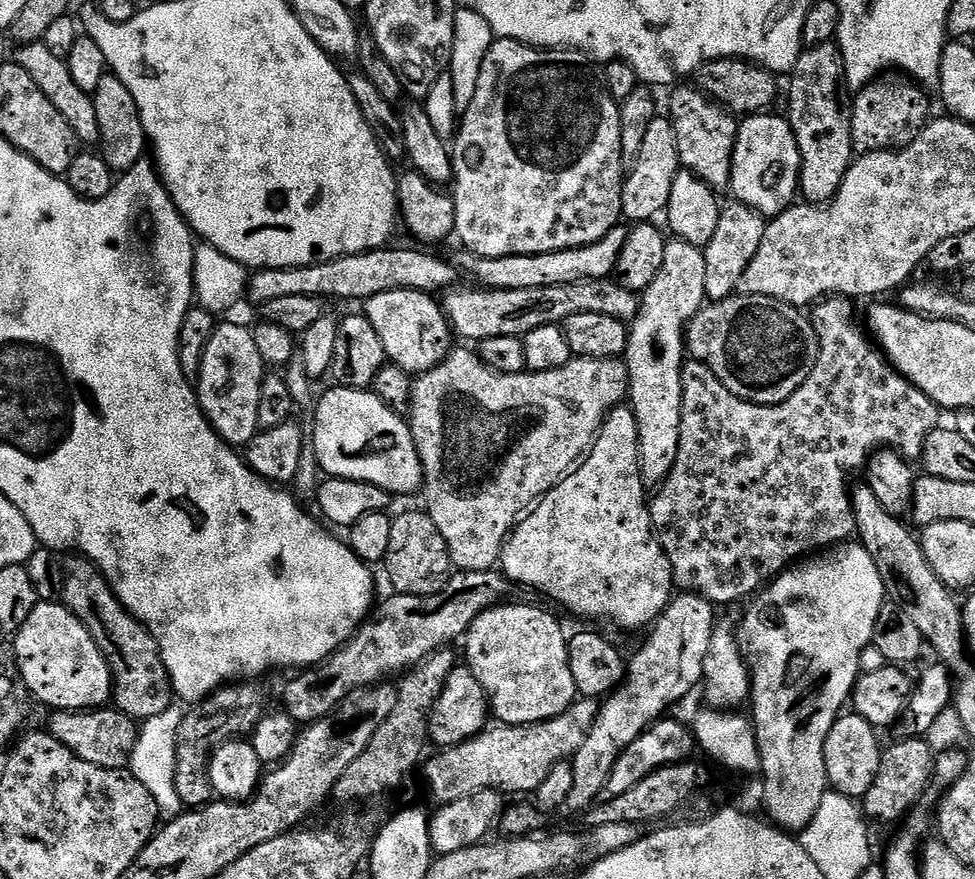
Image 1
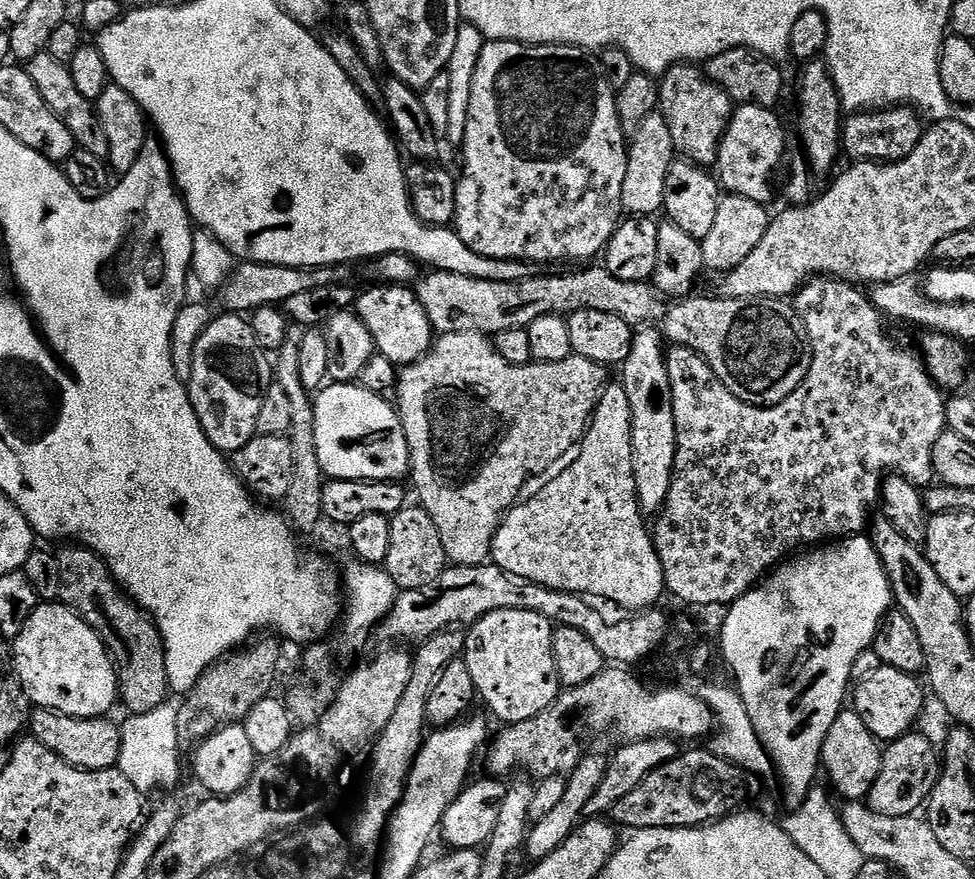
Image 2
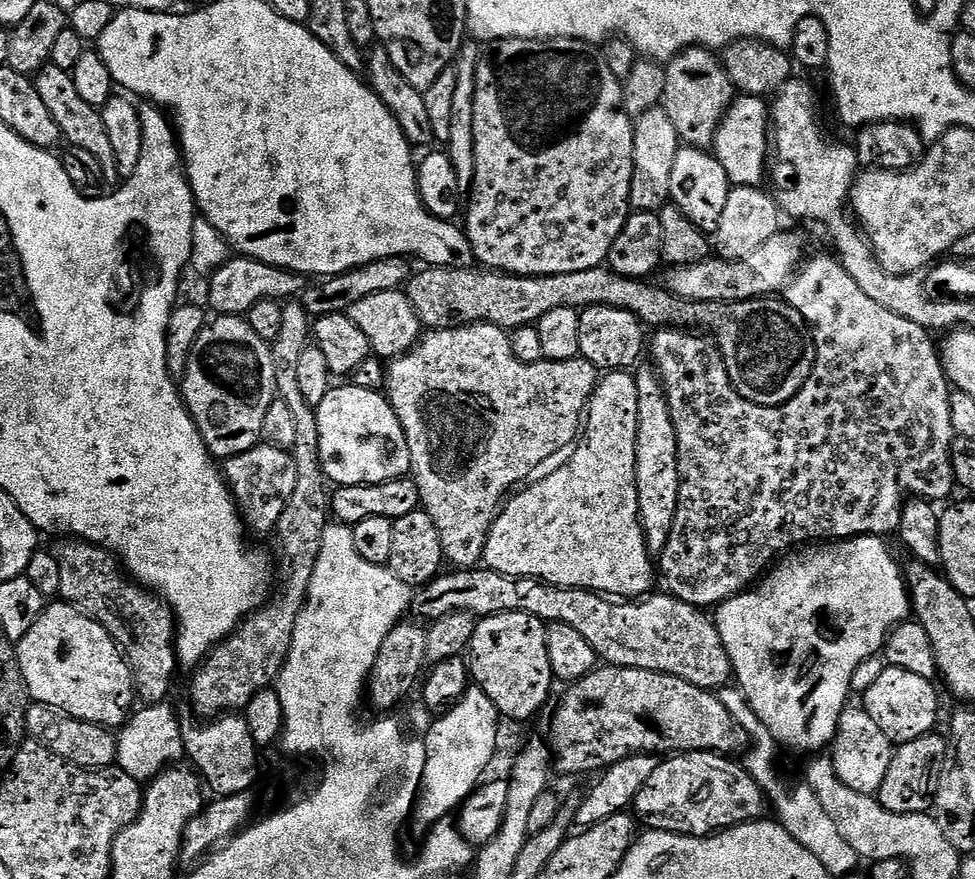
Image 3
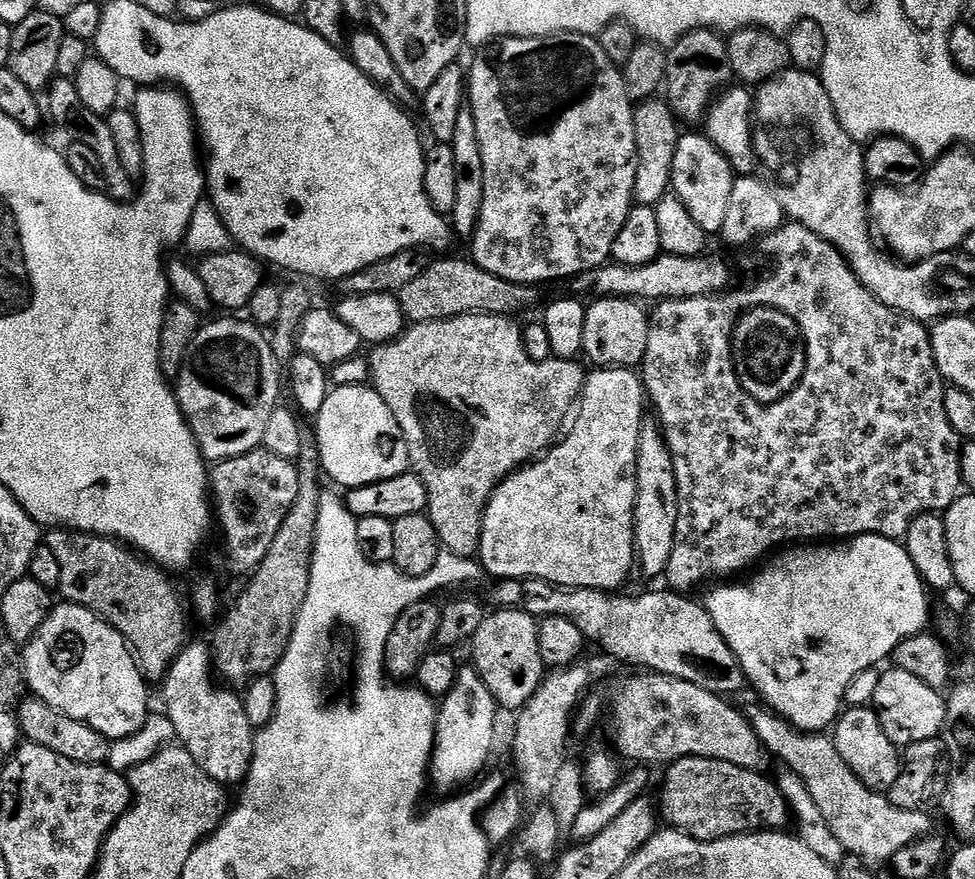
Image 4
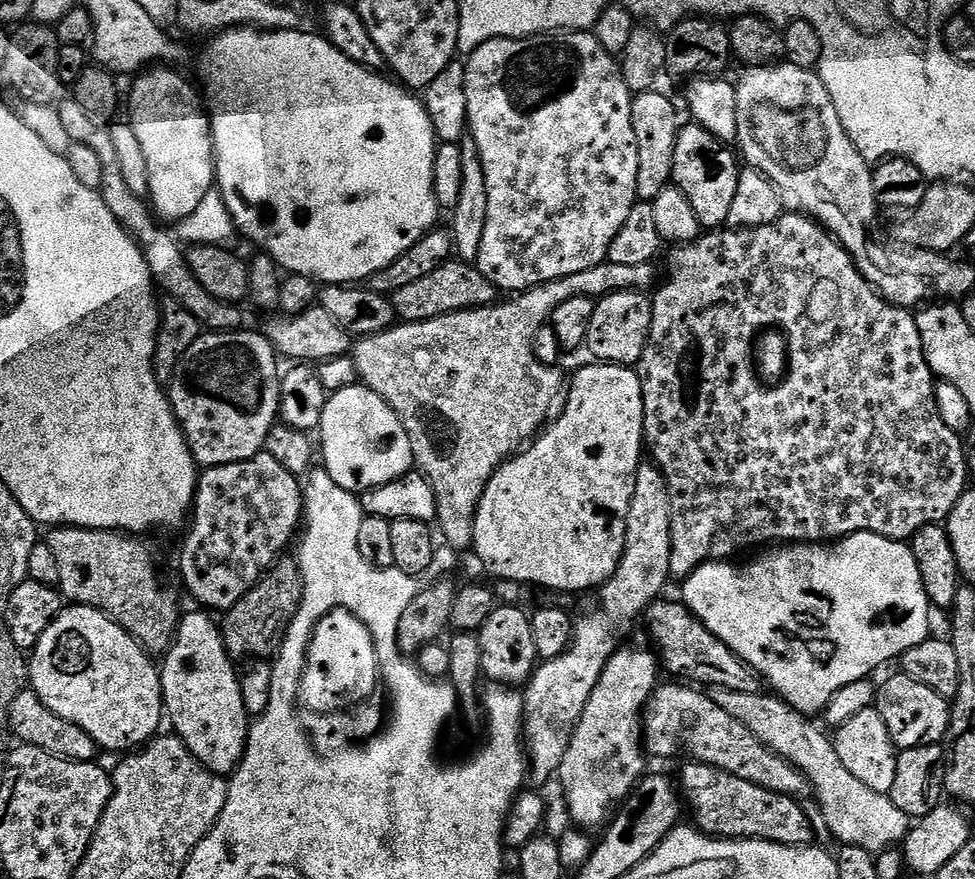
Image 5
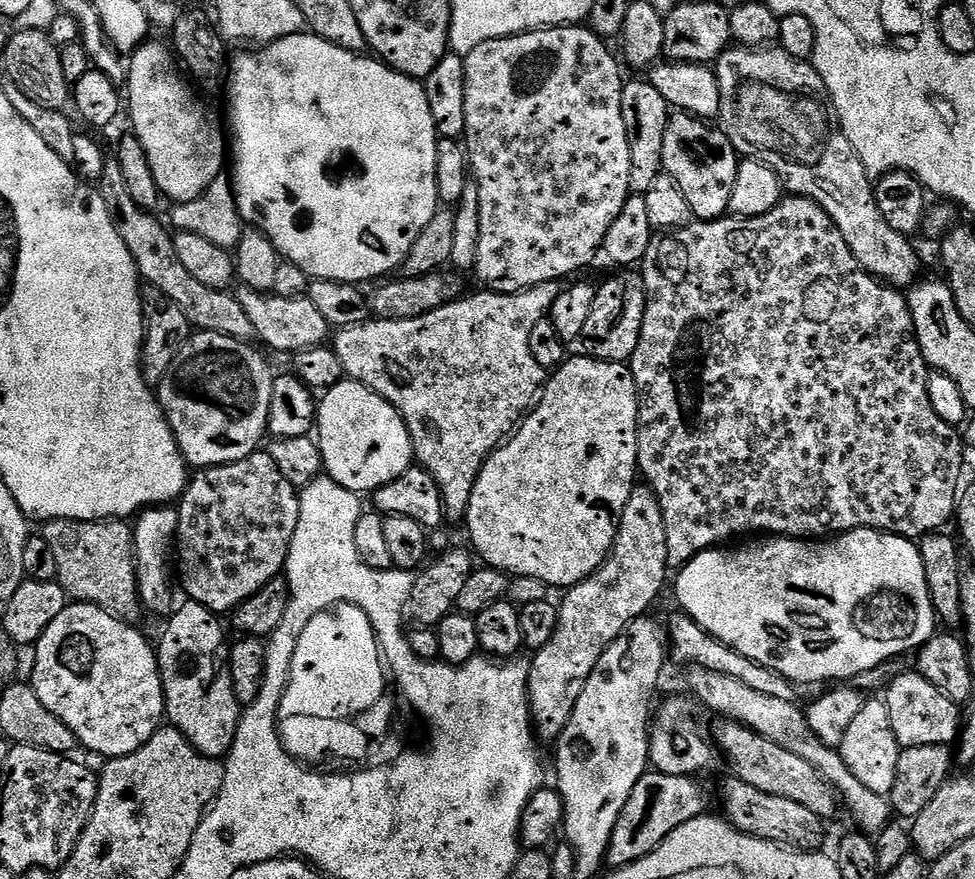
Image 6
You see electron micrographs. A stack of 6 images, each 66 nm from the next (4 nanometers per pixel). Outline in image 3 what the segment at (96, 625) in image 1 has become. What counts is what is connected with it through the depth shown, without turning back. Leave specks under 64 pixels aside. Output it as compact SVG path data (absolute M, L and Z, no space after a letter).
M64 538L60 545L55 545L54 551L58 558L58 574L62 577L59 599L85 612L112 635L132 671L132 682L139 699L141 696L149 705L167 701L178 669L178 629L168 601L133 582L107 548L92 544L89 540Z

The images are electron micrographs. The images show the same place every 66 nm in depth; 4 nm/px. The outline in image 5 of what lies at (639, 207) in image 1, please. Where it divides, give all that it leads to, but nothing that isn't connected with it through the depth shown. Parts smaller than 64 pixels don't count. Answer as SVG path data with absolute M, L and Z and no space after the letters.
M660 90L637 92L632 97L632 121L634 138L638 138L638 190L641 201L650 202L672 184L674 170L674 146L682 127L682 119L676 113L676 104Z

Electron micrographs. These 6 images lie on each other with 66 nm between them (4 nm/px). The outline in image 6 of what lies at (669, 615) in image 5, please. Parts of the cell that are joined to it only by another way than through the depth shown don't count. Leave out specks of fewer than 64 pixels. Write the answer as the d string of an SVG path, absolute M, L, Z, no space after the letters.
M677 614L666 620L666 631L670 645L670 656L680 664L691 667L705 667L706 670L712 670L717 674L724 674L729 678L737 679L745 686L750 686L753 690L758 690L767 697L775 697L780 701L797 703L800 700L801 685L796 684L793 680L786 679L782 674L746 658L746 654L738 654L729 644L723 644L718 638L714 638L698 622L694 622L692 616Z

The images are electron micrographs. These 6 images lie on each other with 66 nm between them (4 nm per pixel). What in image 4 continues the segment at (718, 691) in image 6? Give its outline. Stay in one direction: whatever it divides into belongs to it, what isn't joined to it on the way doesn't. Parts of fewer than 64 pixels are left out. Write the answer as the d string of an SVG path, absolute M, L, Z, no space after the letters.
M757 705L747 708L746 715L760 743L771 757L782 760L789 771L802 778L810 798L814 798L822 818L826 818L826 826L834 830L834 838L842 842L845 853L860 856L867 862L888 862L898 850L933 831L928 812L902 810L894 806L885 793L873 792L862 783L842 761L836 743L829 735L798 731L772 709Z

